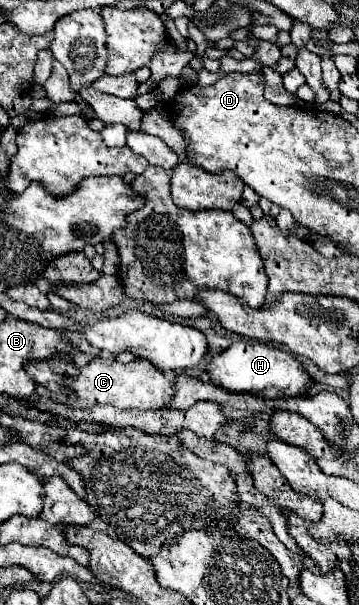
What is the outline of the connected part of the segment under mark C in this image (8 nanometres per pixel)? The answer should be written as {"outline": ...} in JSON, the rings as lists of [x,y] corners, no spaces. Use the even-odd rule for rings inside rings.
{"outline":[[[95,357],[81,369],[81,375],[65,381],[65,385],[77,393],[79,399],[85,399],[89,405],[115,405],[119,409],[165,409],[169,407],[171,397],[175,395],[175,385],[169,383],[159,369],[149,365],[149,361],[135,359],[127,365],[111,359]]]}

